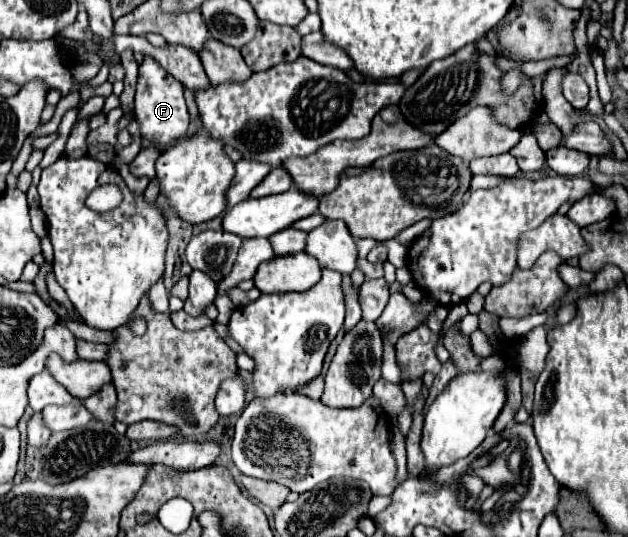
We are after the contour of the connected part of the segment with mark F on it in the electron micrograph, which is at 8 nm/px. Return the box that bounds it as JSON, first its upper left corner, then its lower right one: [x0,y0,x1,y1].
[134,57,190,147]

